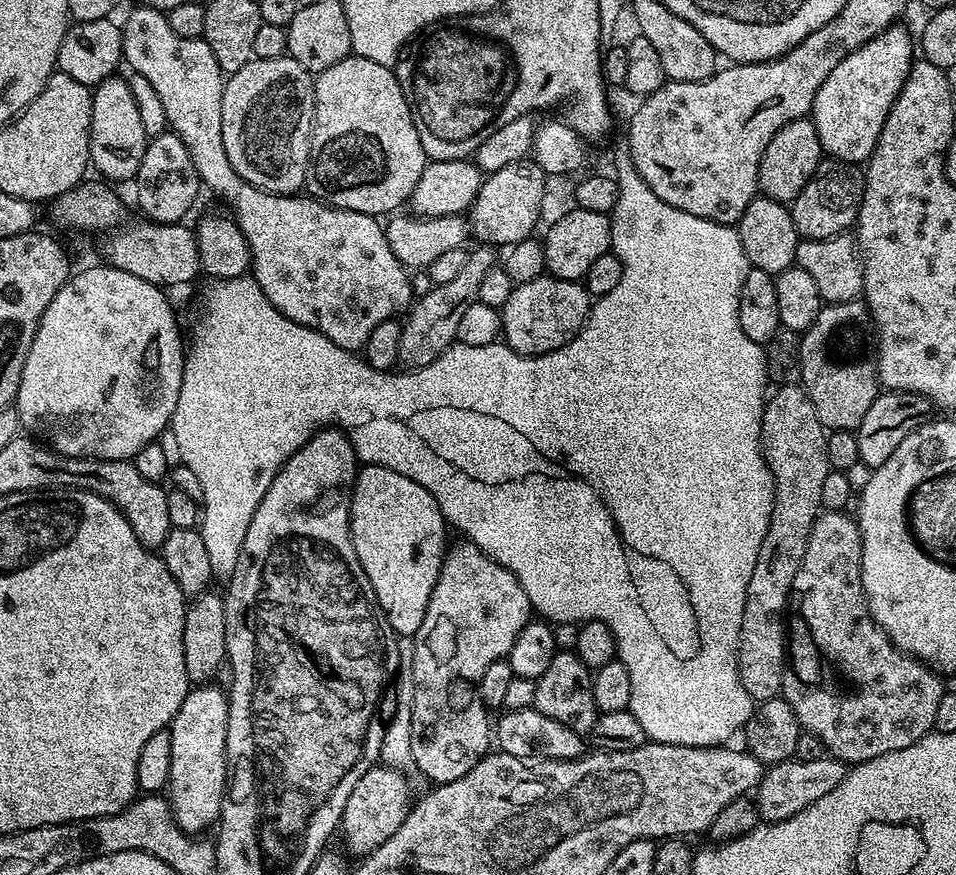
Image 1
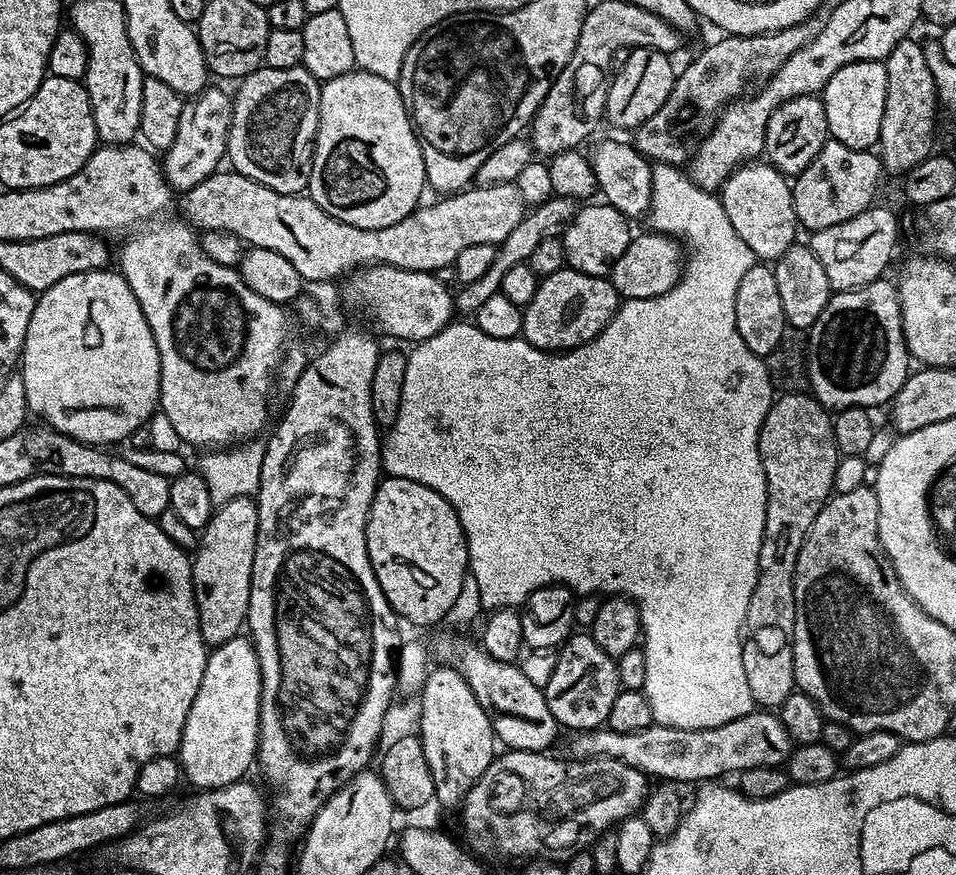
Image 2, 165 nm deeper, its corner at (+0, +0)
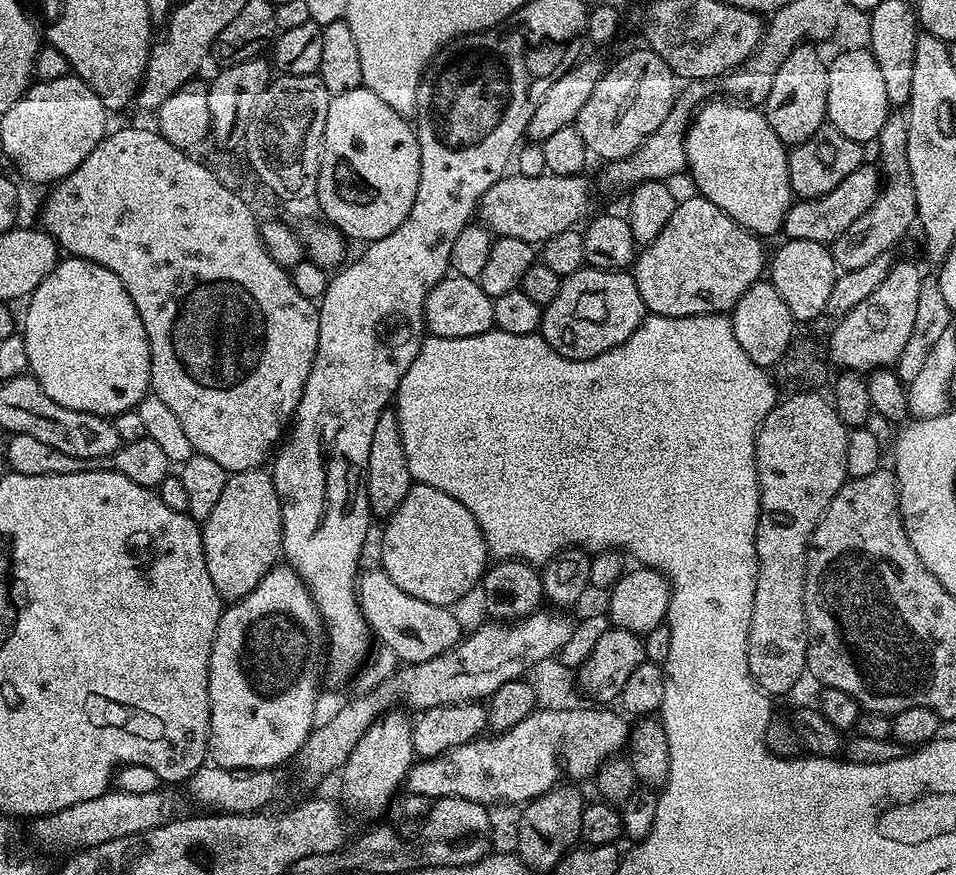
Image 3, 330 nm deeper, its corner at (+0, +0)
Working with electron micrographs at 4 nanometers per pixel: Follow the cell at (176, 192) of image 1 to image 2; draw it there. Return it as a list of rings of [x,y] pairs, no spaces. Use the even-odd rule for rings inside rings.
[[[205,87],[203,92],[191,97],[178,118],[178,132],[174,142],[162,153],[164,179],[177,193],[189,192],[225,163],[228,135],[232,121],[232,96],[220,88]],[[221,163],[221,164],[220,164]]]

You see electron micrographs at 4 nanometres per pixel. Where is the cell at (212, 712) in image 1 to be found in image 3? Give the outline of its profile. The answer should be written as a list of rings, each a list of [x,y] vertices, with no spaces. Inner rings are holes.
[[[277,566],[250,590],[242,599],[229,603],[221,611],[218,630],[214,638],[214,646],[210,654],[210,666],[208,667],[208,693],[212,709],[210,710],[210,734],[208,746],[210,756],[219,767],[233,770],[255,770],[258,768],[280,768],[284,763],[291,761],[299,752],[300,747],[306,742],[306,738],[312,733],[317,723],[316,699],[320,696],[318,688],[318,676],[326,666],[326,629],[324,620],[320,617],[320,611],[316,606],[316,600],[308,593],[308,588],[301,582],[299,576],[290,566]]]

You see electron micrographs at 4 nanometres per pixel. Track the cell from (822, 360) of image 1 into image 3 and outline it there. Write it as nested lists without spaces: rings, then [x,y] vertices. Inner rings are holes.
[[[908,260],[896,262],[882,283],[868,298],[859,302],[846,315],[835,321],[836,329],[826,344],[826,356],[837,369],[869,374],[878,368],[887,368],[895,365],[899,356],[910,339],[910,332],[914,327],[914,318],[917,317],[918,290],[922,279],[922,272],[916,264]]]

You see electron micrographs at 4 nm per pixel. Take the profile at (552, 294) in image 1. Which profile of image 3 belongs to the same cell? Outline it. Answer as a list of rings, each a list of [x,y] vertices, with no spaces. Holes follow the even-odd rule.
[[[585,266],[574,274],[563,277],[554,302],[543,305],[539,334],[559,356],[564,356],[568,360],[589,360],[598,354],[606,354],[606,350],[614,350],[614,346],[622,346],[622,342],[626,342],[626,338],[630,338],[630,334],[638,330],[645,315],[642,294],[638,294],[638,286],[634,282],[631,271],[607,272],[601,268]]]

